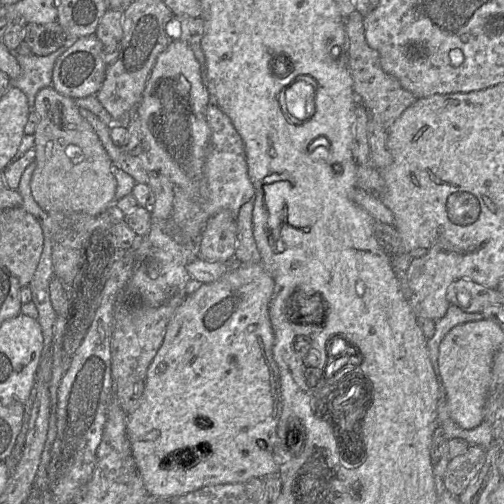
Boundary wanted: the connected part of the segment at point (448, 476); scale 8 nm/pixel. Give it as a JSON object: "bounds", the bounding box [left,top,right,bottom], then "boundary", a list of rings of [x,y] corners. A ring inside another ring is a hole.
{"bounds":[443,445,486,496],"boundary":[[[470,445],[468,450],[450,459],[443,477],[443,486],[454,496],[460,496],[485,462],[486,449]]]}

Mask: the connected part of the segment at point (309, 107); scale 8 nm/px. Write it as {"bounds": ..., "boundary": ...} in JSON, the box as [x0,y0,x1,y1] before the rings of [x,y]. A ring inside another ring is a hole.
{"bounds":[284,80,315,124],"boundary":[[[300,80],[285,90],[284,106],[294,124],[306,121],[313,114],[315,85],[311,80]]]}

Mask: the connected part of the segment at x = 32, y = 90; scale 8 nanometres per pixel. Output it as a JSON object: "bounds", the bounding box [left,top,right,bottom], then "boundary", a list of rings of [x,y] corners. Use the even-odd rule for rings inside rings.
{"bounds":[10,44,69,110],"boundary":[[[69,44],[59,48],[47,56],[19,55],[13,52],[21,67],[21,74],[10,81],[10,86],[20,89],[27,97],[28,104],[33,110],[37,93],[45,87],[52,85],[53,68],[62,53]]]}

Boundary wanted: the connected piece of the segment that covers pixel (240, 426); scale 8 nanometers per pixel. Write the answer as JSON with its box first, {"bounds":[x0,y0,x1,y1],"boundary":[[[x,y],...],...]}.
{"bounds":[127,263,294,497],"boundary":[[[237,263],[236,266],[211,283],[198,284],[192,281],[192,293],[182,300],[172,315],[163,341],[147,369],[145,389],[140,404],[132,413],[127,414],[127,436],[147,494],[180,497],[205,486],[229,483],[244,484],[251,478],[264,478],[269,474],[278,473],[280,466],[294,457],[278,437],[281,394],[279,371],[273,358],[274,334],[269,318],[269,302],[273,288],[274,281],[261,263]]]}

